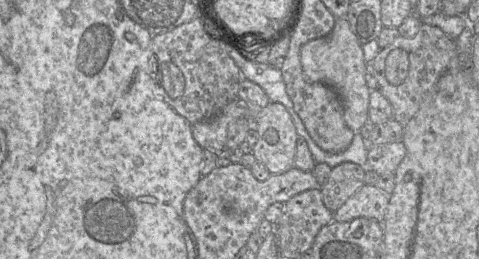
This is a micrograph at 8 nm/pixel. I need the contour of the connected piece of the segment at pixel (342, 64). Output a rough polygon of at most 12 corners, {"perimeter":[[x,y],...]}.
{"perimeter":[[347,19],[302,46],[310,82],[332,87],[359,132],[371,90],[363,47]]}

